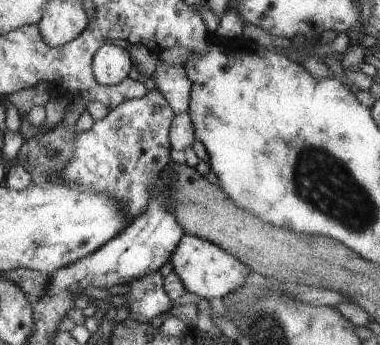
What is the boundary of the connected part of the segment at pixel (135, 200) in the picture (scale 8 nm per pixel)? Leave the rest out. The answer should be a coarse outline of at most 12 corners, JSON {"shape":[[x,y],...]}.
{"shape":[[159,90],[74,132],[63,185],[135,219],[169,162]]}

